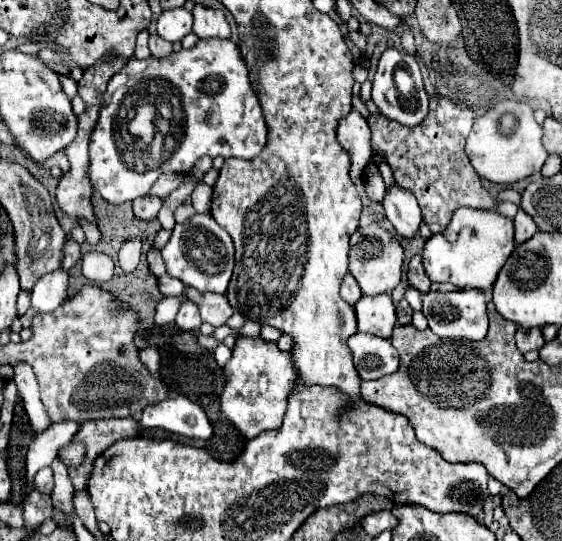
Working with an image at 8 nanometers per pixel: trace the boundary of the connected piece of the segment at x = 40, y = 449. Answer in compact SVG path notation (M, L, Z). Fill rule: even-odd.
M58 422L48 428L48 432L40 434L40 438L34 438L28 446L26 454L26 486L34 486L34 476L40 468L50 466L56 458L58 450L64 448L72 436L78 432L76 422Z

